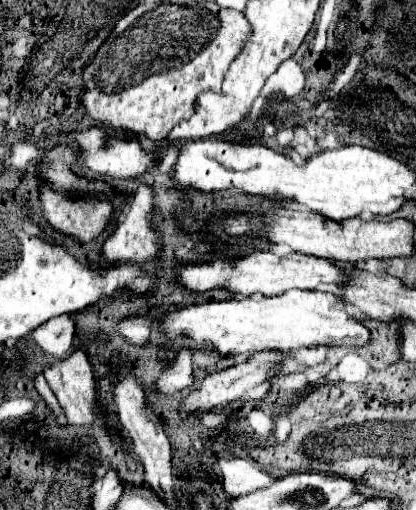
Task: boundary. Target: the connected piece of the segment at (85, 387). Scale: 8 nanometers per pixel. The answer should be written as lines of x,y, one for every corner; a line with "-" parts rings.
82,348
74,350
66,360
56,360
52,366
44,368
44,378
46,378
48,386
52,388
52,392
56,394
60,406
64,408
66,418
68,418
70,424
74,424
74,426
92,426
94,422
98,422
100,428
104,428
106,436
110,438
112,446
118,452
124,452
126,450
128,438
124,434
124,428
120,426
116,414
106,412
100,406
100,402
98,402
98,388
96,388
96,376
94,376
92,364
88,360
88,354

